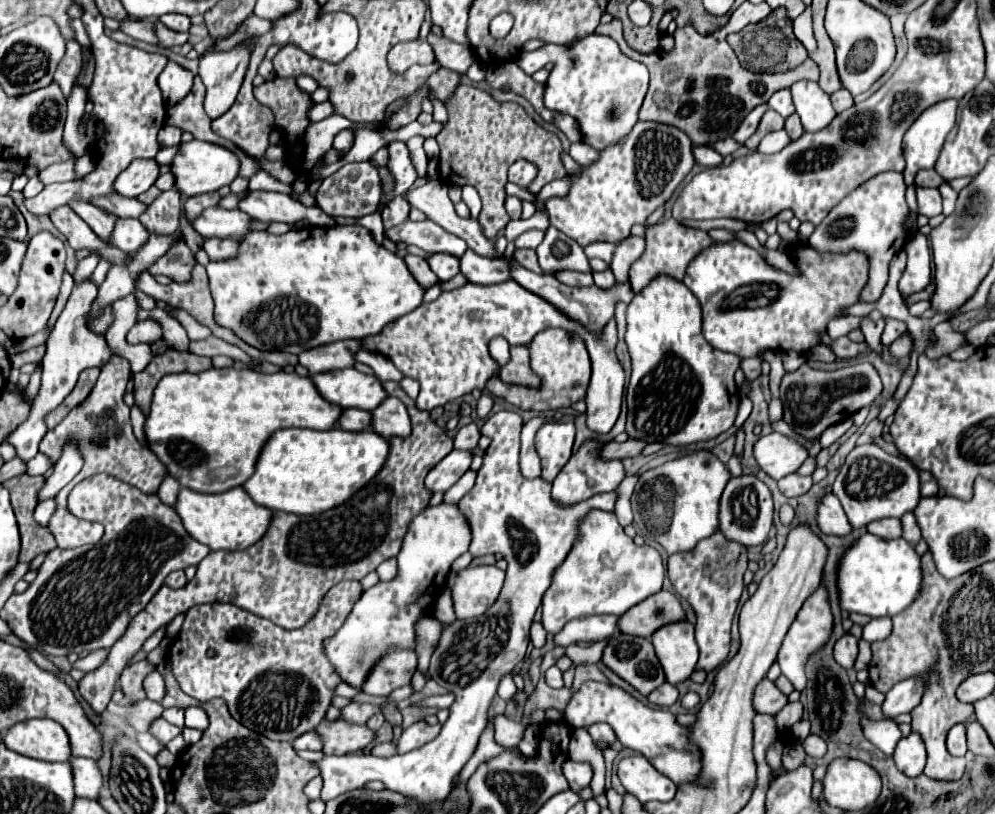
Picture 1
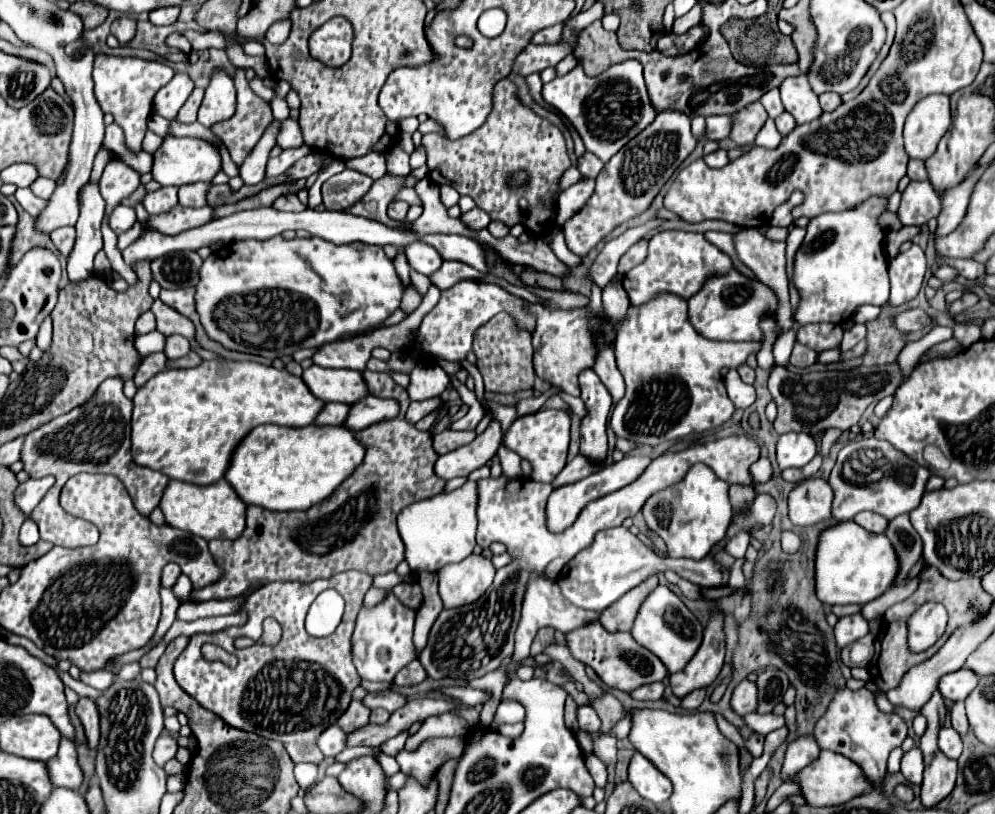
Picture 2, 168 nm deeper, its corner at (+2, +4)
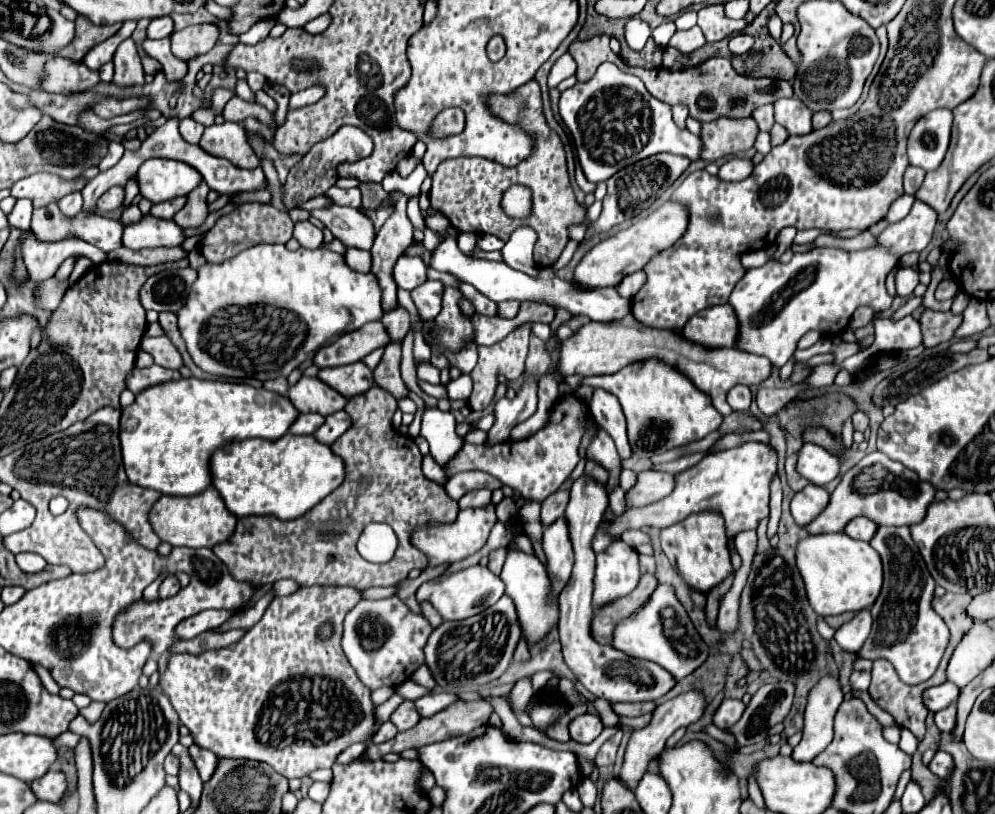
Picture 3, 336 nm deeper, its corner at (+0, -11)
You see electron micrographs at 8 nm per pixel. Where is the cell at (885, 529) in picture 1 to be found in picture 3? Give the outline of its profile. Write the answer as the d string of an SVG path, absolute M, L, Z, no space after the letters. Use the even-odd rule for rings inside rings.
M867 517L851 519L851 521L845 525L845 529L843 529L843 533L847 533L849 537L861 539L861 541L869 541L869 539L875 535L875 531L877 531L877 525L875 525L871 519L867 519Z

